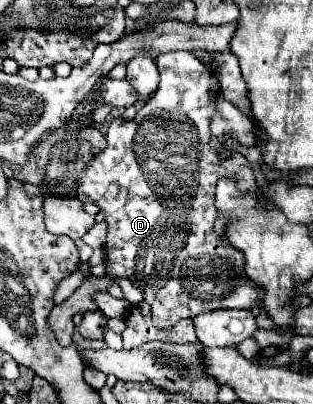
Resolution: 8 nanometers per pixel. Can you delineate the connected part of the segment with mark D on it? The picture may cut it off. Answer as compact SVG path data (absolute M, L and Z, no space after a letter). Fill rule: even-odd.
M189 51L159 55L157 69L161 75L161 83L155 95L137 111L137 117L133 121L111 121L105 133L107 147L95 155L83 183L79 185L77 199L83 203L91 201L105 213L107 275L85 279L83 285L73 293L73 297L51 309L47 323L51 325L51 331L63 347L69 347L73 343L73 315L97 309L97 305L93 303L93 293L107 291L107 285L115 283L115 277L127 277L143 291L145 301L151 305L153 325L157 329L169 329L179 319L193 319L195 315L213 309L253 309L261 305L261 289L243 273L243 253L233 249L225 237L217 237L213 231L213 223L217 217L213 199L217 179L225 175L235 175L239 181L239 189L245 191L255 189L255 176L249 161L241 153L235 153L219 163L217 151L209 149L209 123L211 115L215 113L215 101L209 95L211 73ZM185 197L191 197L191 201L195 203L191 209L185 209Z

